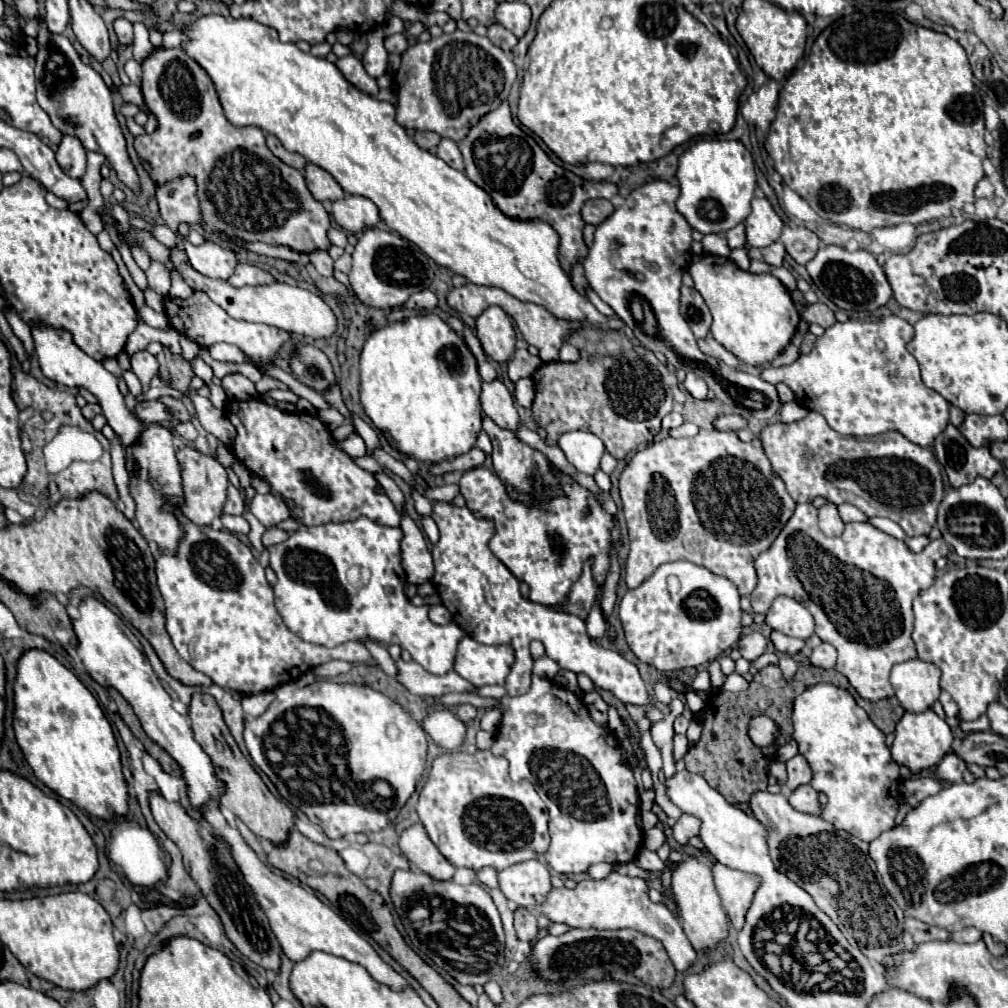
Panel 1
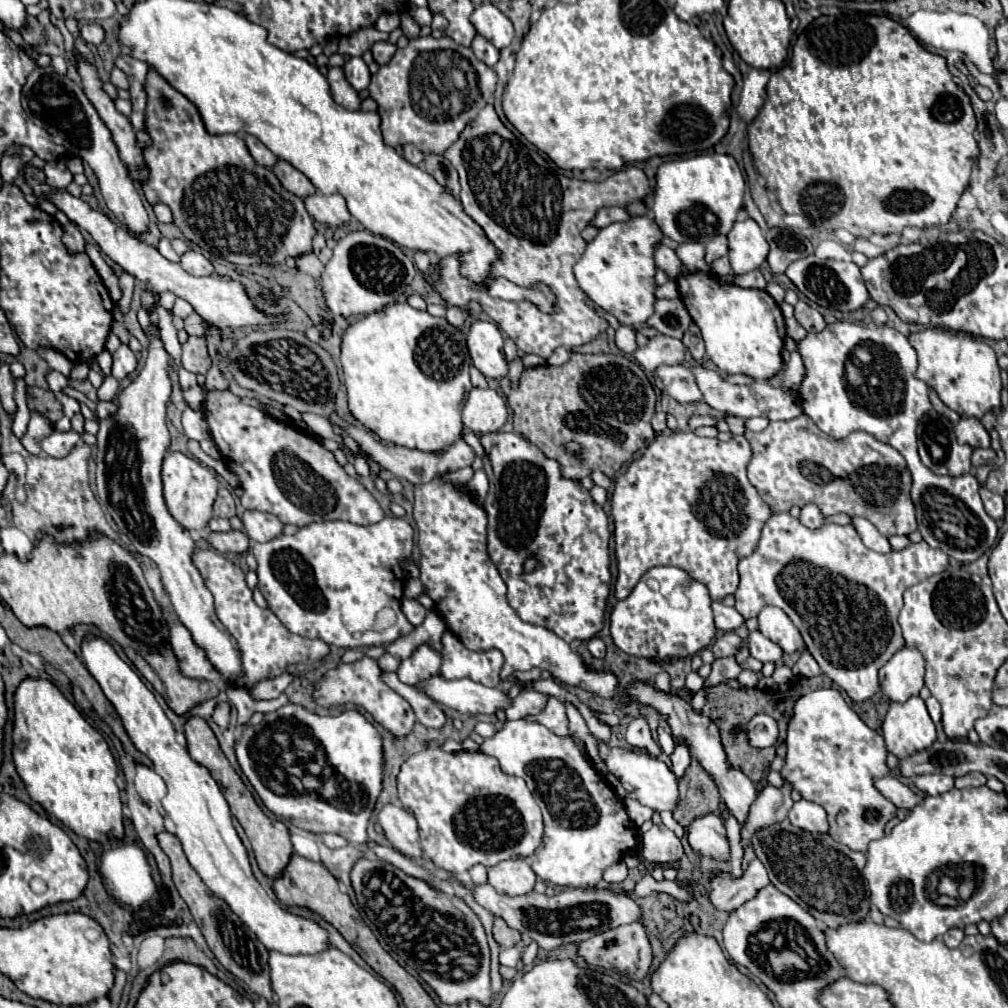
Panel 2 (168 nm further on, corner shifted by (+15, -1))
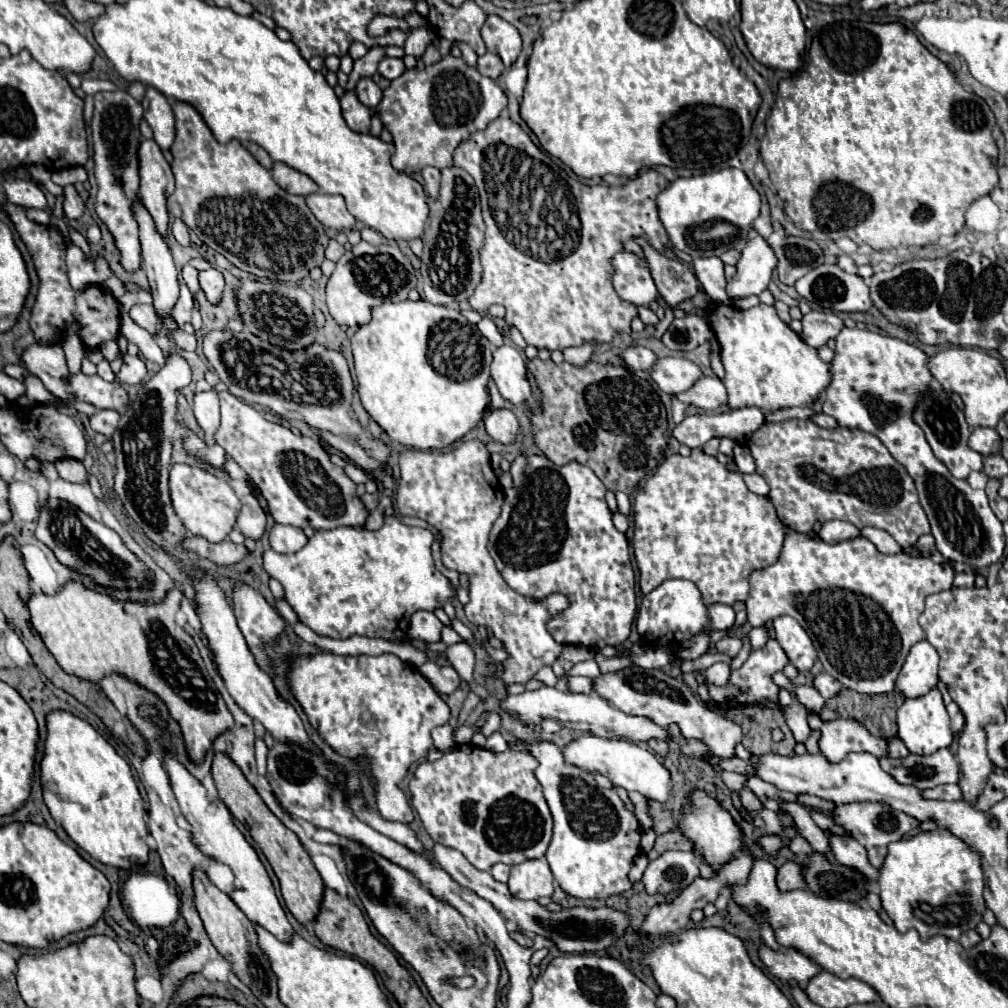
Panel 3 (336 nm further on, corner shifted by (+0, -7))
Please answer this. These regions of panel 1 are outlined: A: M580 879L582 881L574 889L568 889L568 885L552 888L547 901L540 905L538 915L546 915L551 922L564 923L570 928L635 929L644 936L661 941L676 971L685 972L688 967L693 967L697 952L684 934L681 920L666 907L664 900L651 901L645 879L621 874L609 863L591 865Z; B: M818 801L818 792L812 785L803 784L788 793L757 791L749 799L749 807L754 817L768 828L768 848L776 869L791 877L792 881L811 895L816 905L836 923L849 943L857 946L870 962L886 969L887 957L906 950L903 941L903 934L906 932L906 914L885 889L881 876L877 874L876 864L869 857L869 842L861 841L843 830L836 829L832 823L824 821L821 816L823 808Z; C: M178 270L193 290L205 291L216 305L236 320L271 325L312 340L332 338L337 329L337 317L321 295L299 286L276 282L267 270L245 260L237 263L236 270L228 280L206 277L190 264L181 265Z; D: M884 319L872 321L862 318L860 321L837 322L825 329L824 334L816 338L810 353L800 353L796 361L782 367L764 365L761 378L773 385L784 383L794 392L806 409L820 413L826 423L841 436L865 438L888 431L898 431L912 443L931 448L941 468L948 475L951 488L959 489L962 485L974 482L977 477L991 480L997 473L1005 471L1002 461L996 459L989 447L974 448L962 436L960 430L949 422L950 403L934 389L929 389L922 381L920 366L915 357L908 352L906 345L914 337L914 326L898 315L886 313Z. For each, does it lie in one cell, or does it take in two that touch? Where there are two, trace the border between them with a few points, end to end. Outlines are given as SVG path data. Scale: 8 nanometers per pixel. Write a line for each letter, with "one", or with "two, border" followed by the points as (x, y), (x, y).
A: two, border (613, 868), (603, 878), (583, 877)
B: two, border (787, 793), (787, 800), (797, 810), (820, 816)
C: two, border (226, 281), (236, 287), (275, 282)
D: two, border (949, 422), (933, 439), (932, 448)

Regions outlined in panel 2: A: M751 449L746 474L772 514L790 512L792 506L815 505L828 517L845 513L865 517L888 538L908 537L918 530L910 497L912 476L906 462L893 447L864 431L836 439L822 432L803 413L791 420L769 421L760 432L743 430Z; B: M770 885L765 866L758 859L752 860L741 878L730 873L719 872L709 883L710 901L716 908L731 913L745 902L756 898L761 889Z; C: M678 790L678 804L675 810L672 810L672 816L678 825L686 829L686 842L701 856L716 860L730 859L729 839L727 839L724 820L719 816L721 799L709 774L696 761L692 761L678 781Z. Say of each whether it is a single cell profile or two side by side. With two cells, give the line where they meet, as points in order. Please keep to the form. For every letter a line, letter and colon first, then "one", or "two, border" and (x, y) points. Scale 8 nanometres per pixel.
A: one
B: one
C: two, border (718, 815), (716, 813), (702, 815), (686, 829)

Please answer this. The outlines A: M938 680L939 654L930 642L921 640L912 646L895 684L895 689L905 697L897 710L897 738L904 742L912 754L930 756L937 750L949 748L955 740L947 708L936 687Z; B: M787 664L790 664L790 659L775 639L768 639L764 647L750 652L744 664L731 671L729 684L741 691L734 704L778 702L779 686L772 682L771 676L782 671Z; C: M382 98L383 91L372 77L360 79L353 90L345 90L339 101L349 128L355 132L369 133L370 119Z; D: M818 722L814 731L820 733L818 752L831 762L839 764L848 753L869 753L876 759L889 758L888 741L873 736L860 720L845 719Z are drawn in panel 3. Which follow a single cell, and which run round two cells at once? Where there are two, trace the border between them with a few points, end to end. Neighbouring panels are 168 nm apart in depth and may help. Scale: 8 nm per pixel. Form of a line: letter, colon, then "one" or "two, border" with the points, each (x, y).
A: two, border (935, 687), (932, 687), (918, 697), (905, 699)
B: one
C: two, border (355, 89), (357, 98), (373, 110)
D: one

